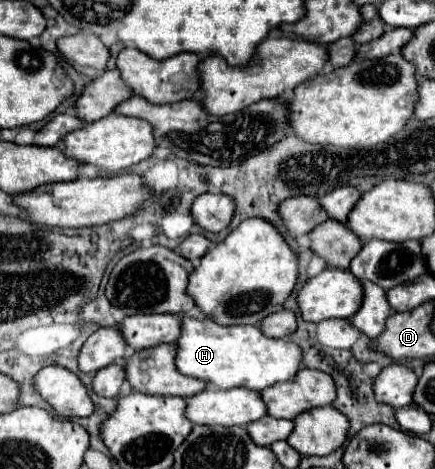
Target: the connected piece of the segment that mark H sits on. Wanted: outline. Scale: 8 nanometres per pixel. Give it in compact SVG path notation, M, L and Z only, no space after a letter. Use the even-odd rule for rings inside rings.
M184 316L176 366L186 376L206 380L208 386L222 390L244 386L260 392L276 382L290 382L296 378L302 370L302 348L288 338L268 338L256 326L220 326L212 320L200 322Z

